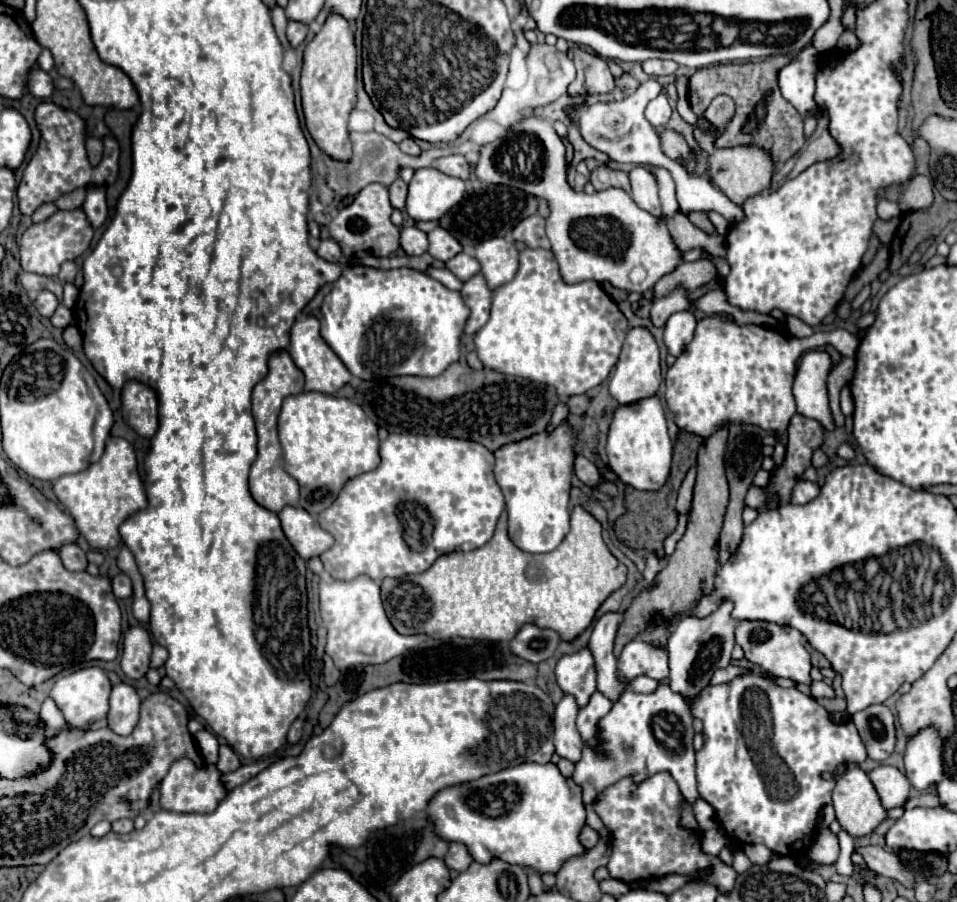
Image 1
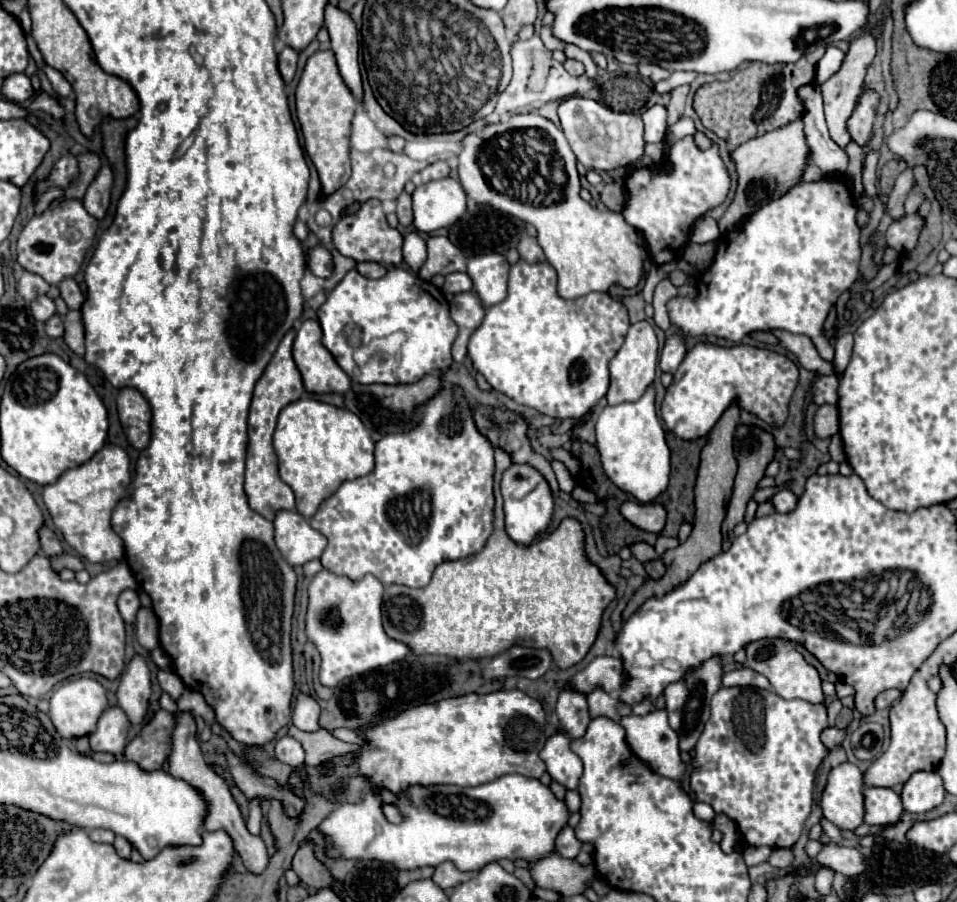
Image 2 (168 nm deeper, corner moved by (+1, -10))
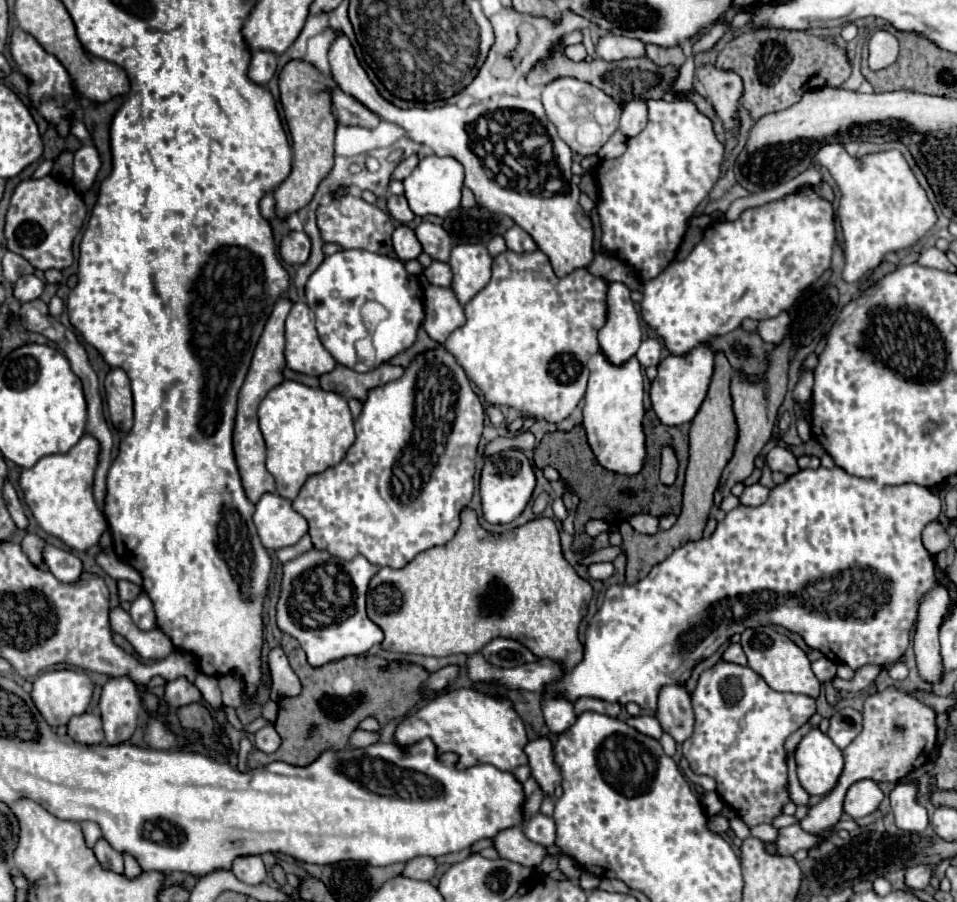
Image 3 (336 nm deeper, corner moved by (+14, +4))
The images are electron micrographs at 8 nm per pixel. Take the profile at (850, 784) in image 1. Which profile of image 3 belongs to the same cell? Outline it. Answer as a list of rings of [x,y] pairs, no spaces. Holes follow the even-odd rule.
[[[810,728],[796,746],[798,780],[808,794],[828,794],[844,768],[842,750],[820,728]]]

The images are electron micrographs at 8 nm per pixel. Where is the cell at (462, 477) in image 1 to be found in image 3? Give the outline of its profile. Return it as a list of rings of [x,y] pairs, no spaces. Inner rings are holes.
[[[432,348],[432,350],[424,350],[420,354],[416,354],[412,358],[412,362],[404,368],[404,374],[398,380],[392,380],[388,384],[382,384],[378,388],[372,388],[362,404],[362,412],[356,418],[356,442],[350,446],[350,450],[346,452],[346,456],[342,458],[340,464],[310,476],[300,494],[292,500],[294,510],[306,518],[308,522],[308,532],[312,536],[312,544],[318,550],[328,550],[330,554],[342,558],[342,560],[352,560],[354,556],[362,554],[364,558],[368,558],[372,564],[378,566],[390,566],[390,568],[402,568],[406,566],[416,554],[434,548],[434,546],[442,546],[446,544],[458,530],[460,526],[460,512],[466,508],[466,504],[472,498],[474,492],[474,458],[476,458],[476,450],[478,450],[478,442],[482,436],[482,426],[484,426],[484,408],[480,398],[474,394],[472,384],[466,376],[466,372],[462,370],[462,366],[458,366],[458,362],[454,360],[454,356],[446,350],[446,348]],[[398,472],[398,494],[394,494],[392,490],[392,480]]]

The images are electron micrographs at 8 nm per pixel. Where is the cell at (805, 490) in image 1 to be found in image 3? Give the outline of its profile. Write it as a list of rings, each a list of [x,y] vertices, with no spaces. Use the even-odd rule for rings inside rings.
[[[752,484],[752,486],[744,488],[744,492],[740,494],[738,500],[740,500],[742,506],[760,506],[760,504],[766,502],[768,494],[770,494],[770,490],[768,490],[766,486],[762,486],[762,484]]]

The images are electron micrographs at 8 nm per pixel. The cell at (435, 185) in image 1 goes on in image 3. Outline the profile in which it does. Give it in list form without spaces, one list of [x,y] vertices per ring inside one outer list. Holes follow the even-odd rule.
[[[430,154],[418,162],[414,172],[404,180],[404,196],[416,216],[448,216],[452,210],[460,206],[462,198],[462,182],[464,182],[464,168],[458,160],[450,156],[436,156]]]

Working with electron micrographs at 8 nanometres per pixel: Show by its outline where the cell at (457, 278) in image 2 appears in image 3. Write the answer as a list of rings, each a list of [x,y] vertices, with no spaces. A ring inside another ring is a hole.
[[[432,262],[430,264],[430,268],[426,268],[424,270],[424,274],[426,274],[426,278],[428,278],[428,282],[430,284],[434,284],[434,286],[450,286],[450,282],[452,282],[452,272],[450,272],[450,266],[448,264],[444,264],[444,262]]]

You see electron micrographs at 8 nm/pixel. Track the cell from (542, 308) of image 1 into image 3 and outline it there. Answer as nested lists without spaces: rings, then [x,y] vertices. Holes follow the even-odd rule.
[[[534,250],[530,254],[516,254],[516,252],[502,252],[500,256],[494,258],[494,266],[492,266],[492,278],[490,282],[464,306],[464,312],[466,312],[466,324],[456,328],[448,340],[444,342],[446,350],[452,352],[452,356],[458,360],[458,364],[466,370],[468,378],[480,388],[480,392],[484,394],[484,400],[488,404],[494,404],[494,406],[508,406],[508,408],[514,408],[514,410],[520,410],[524,416],[530,416],[530,418],[538,418],[538,420],[546,420],[546,422],[560,422],[564,418],[568,418],[572,414],[572,410],[578,406],[578,402],[582,400],[584,392],[586,392],[586,382],[588,382],[588,360],[590,356],[594,356],[598,352],[598,330],[604,326],[606,322],[606,288],[608,284],[602,280],[602,278],[596,278],[592,276],[586,268],[580,268],[580,270],[574,270],[572,274],[564,276],[564,278],[558,278],[550,266],[550,260],[548,256],[542,252],[542,250]]]

